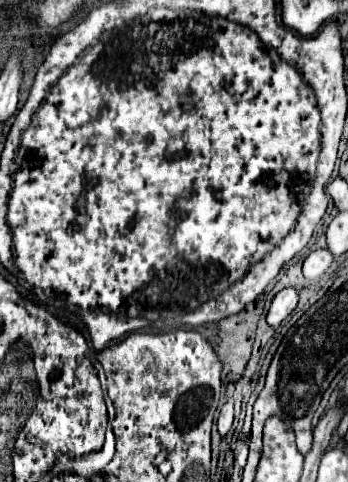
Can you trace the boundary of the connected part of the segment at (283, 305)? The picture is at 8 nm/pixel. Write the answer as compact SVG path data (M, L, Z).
M284 288L284 290L280 290L280 292L274 296L272 306L270 306L268 314L266 314L268 324L270 324L272 328L278 328L280 322L296 308L296 304L298 304L298 292L296 292L294 288Z

